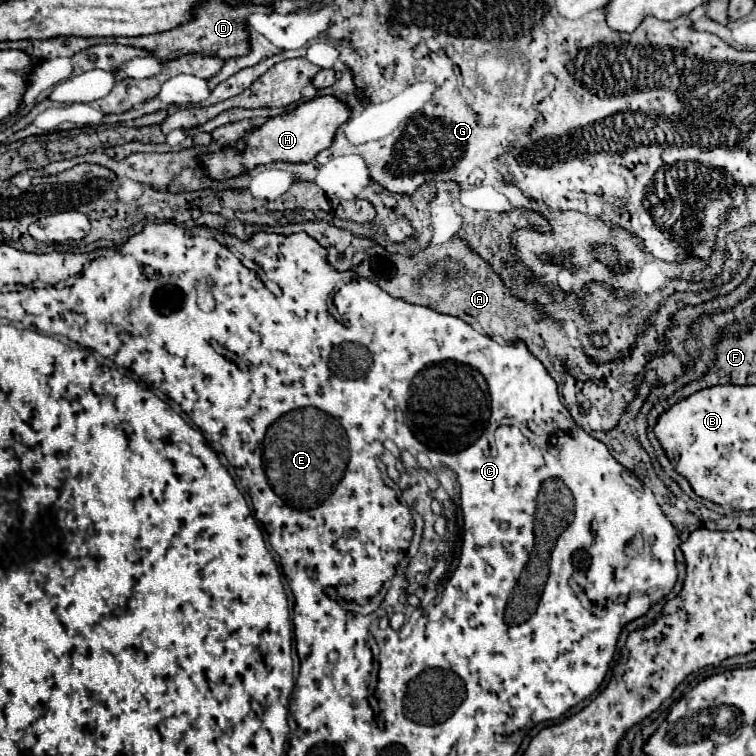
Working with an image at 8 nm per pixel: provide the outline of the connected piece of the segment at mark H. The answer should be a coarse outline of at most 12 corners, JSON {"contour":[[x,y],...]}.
{"contour":[[305,101],[253,129],[243,153],[203,155],[213,179],[261,163],[311,161],[351,109]]}

